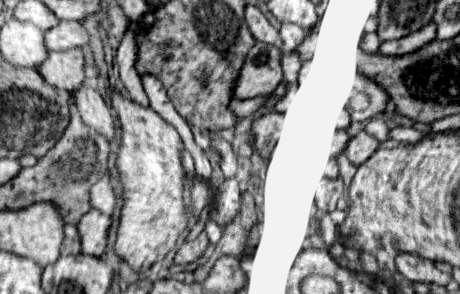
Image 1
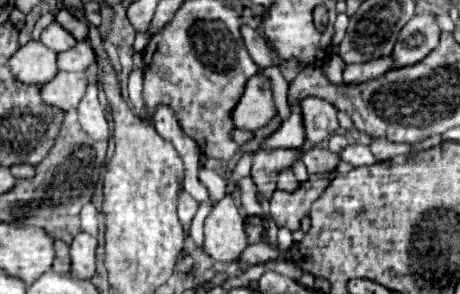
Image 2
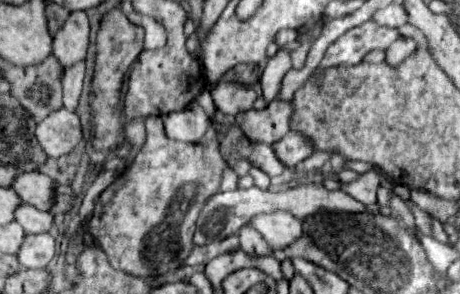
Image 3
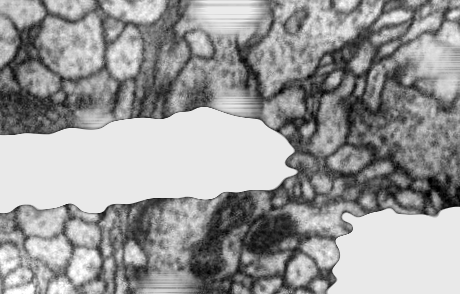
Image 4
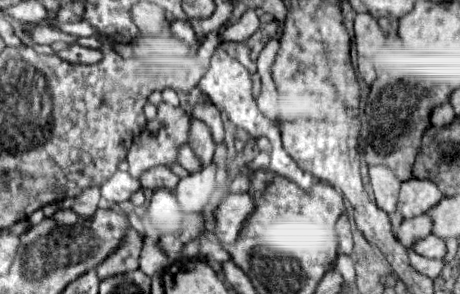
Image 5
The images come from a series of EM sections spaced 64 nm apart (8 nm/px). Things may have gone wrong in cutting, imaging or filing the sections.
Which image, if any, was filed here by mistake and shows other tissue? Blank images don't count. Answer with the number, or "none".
none

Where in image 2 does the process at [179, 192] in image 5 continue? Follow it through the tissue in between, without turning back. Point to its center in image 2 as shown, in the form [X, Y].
[291, 135]

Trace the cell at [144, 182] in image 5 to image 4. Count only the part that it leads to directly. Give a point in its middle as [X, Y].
[348, 161]

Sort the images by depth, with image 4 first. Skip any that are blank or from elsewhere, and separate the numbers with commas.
4, 3, 1, 2, 5

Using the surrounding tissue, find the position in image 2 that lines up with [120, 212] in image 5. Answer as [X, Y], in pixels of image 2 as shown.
[353, 127]

